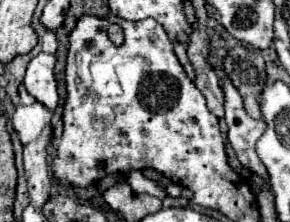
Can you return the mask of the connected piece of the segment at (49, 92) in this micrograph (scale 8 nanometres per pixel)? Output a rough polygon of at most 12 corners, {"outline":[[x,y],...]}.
{"outline":[[52,53],[28,63],[28,93],[50,111],[58,105]]}

